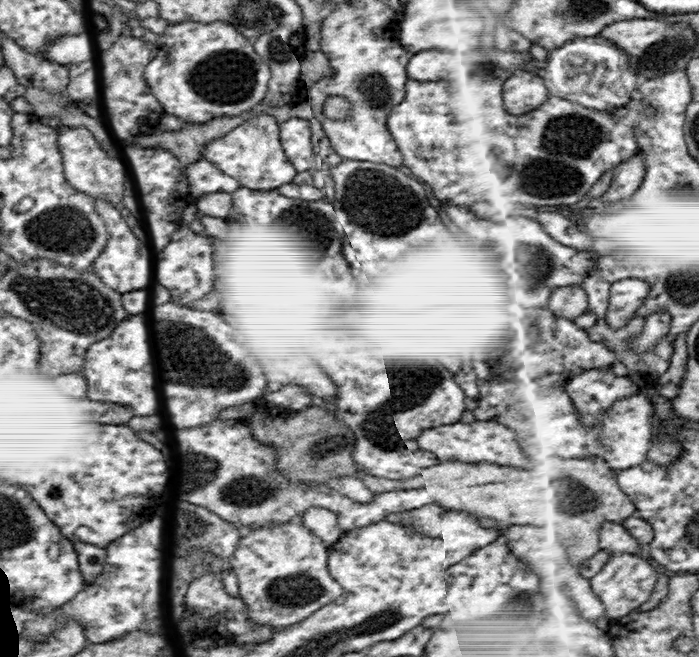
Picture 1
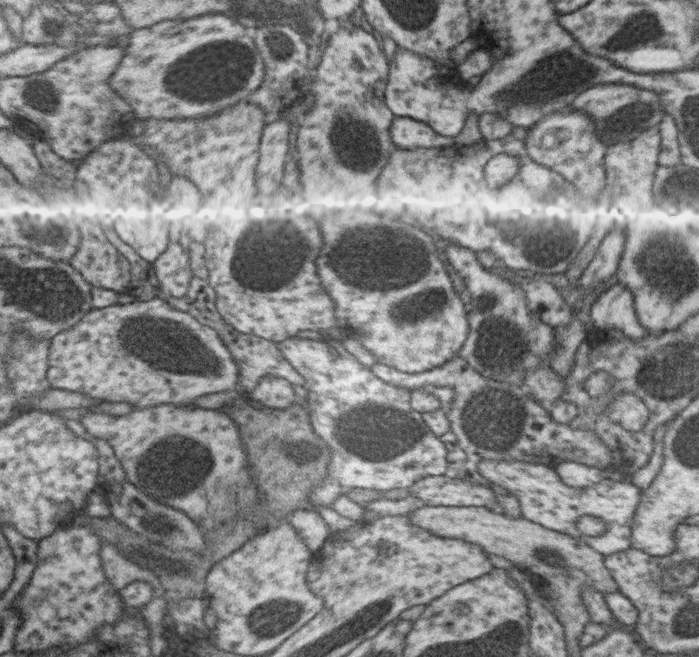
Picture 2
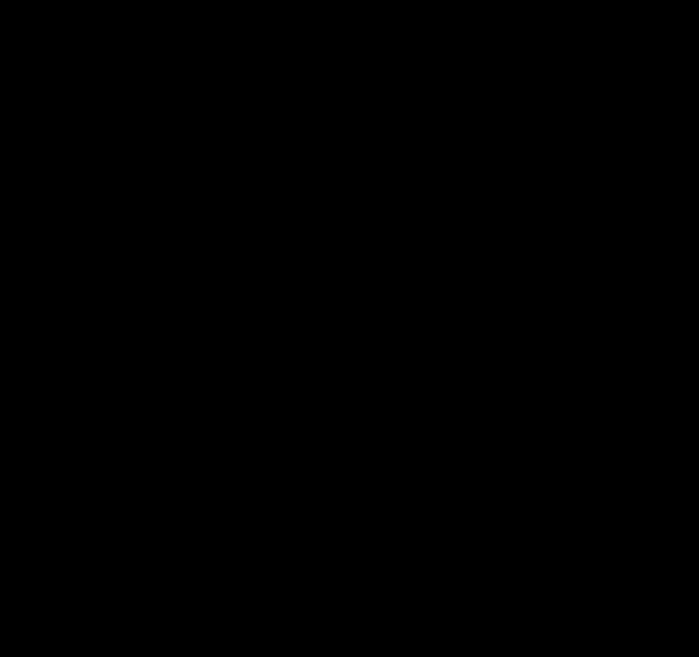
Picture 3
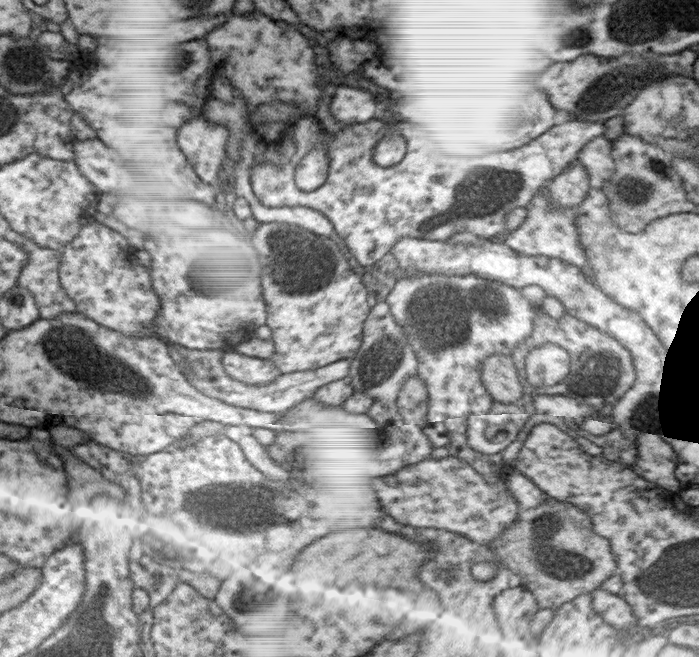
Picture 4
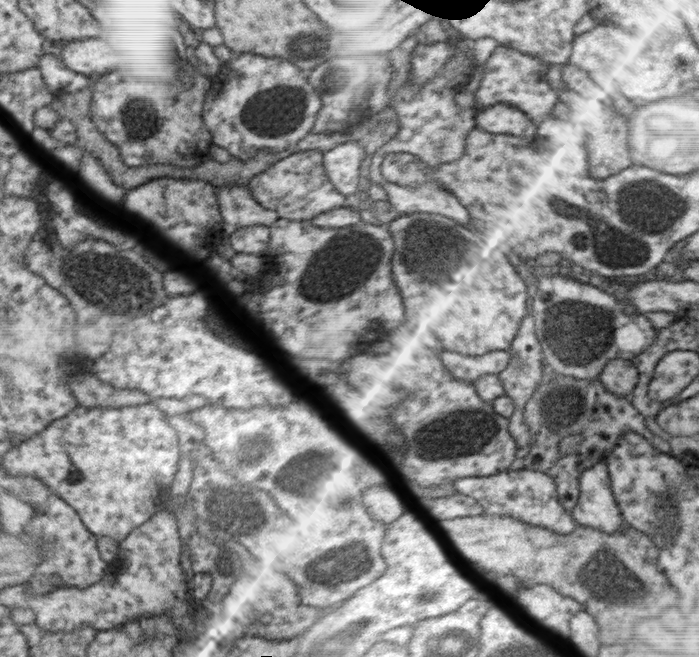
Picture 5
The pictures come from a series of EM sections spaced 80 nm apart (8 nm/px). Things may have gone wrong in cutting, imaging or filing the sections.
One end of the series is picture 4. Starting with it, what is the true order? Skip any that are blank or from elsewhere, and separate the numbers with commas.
4, 5, 1, 2

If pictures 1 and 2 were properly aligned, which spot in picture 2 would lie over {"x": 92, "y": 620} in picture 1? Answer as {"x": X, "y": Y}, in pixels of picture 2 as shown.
{"x": 19, "y": 621}

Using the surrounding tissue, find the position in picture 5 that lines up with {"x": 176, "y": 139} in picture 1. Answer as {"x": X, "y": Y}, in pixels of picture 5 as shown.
{"x": 218, "y": 172}

